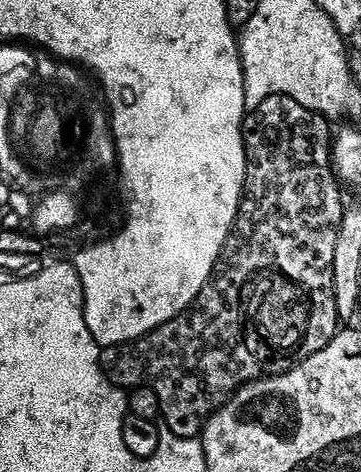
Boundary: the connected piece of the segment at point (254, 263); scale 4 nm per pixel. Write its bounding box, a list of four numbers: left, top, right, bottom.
[102,93,345,438]

